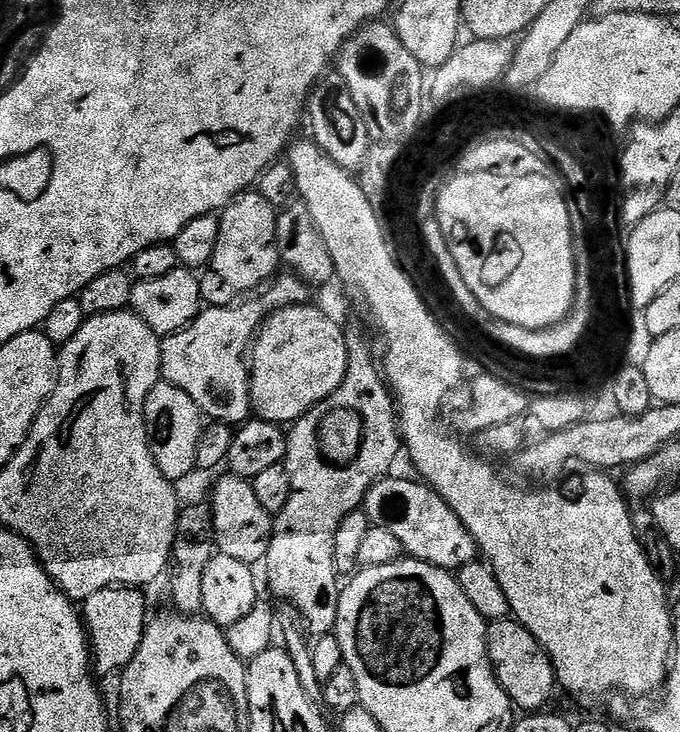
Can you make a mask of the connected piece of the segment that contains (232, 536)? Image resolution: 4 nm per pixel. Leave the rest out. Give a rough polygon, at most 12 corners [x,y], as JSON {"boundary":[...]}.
{"boundary":[[224,474],[212,488],[219,555],[259,565],[274,517],[251,480]]}

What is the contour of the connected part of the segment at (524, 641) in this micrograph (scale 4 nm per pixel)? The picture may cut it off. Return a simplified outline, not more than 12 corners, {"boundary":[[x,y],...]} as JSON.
{"boundary":[[515,618],[488,624],[488,657],[517,709],[539,713],[556,671]]}

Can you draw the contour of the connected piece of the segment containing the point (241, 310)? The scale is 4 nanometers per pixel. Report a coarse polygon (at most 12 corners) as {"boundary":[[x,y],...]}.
{"boundary":[[277,275],[265,296],[205,307],[160,341],[160,375],[209,421],[253,415],[246,357],[269,315],[309,303]]}

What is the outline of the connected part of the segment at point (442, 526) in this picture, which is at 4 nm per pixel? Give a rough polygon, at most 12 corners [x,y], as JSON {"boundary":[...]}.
{"boundary":[[379,480],[362,510],[411,559],[458,570],[478,558],[433,488]]}

